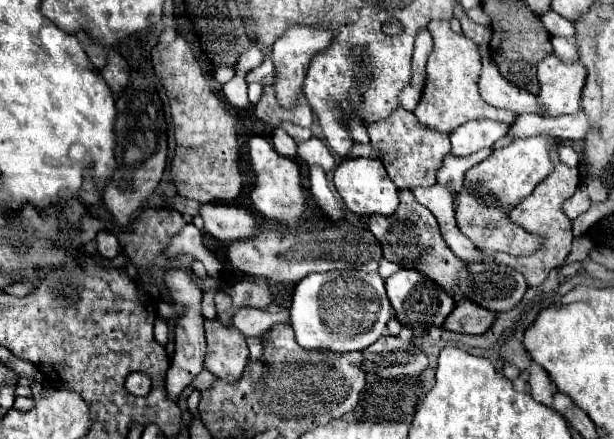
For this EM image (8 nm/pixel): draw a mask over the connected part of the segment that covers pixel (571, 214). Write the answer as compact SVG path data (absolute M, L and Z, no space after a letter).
M578 187L578 191L570 199L566 199L566 203L562 205L562 211L568 219L574 221L578 215L586 213L590 209L590 205L592 205L592 201L590 201L588 193L584 191L584 187Z

